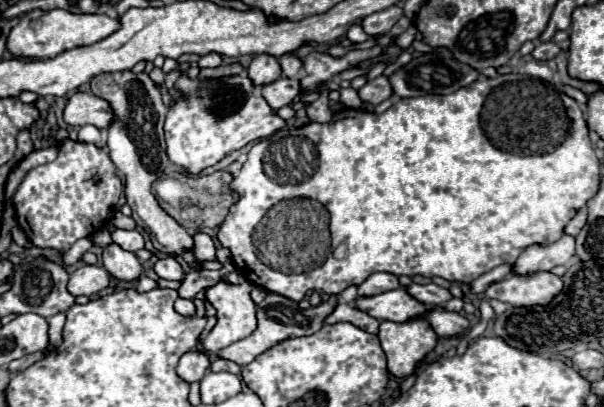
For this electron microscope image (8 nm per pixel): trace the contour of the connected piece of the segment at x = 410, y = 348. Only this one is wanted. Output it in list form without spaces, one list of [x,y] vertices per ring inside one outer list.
[[[412,319],[406,323],[382,321],[378,339],[388,359],[388,371],[398,379],[410,377],[438,341],[426,319]]]

